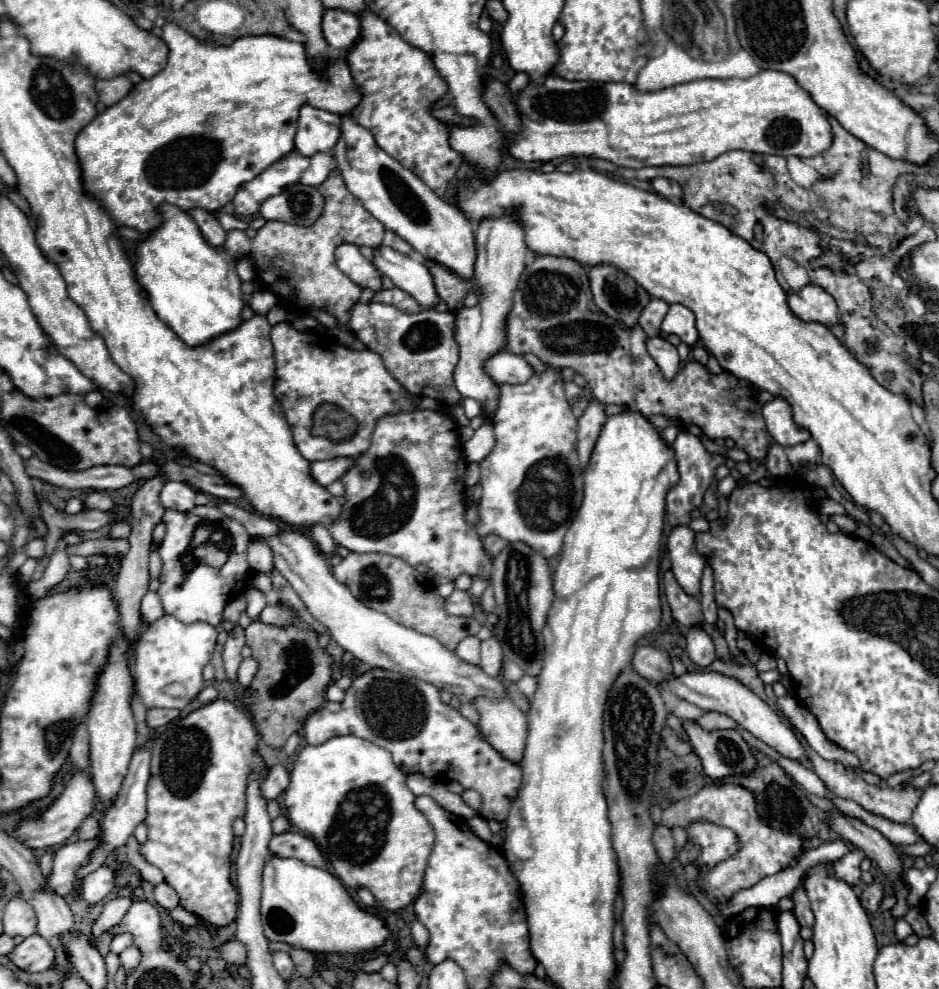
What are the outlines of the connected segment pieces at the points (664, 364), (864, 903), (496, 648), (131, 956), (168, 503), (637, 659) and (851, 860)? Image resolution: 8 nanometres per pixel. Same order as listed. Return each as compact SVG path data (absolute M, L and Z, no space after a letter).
M647 337L647 351L663 371L667 379L671 379L679 371L679 355L675 345L671 345L663 337Z
M873 883L873 885L865 887L865 891L859 895L861 907L867 913L875 913L879 909L879 905L881 905L881 899L883 899L883 887L879 883Z
M495 637L481 641L481 663L479 663L479 667L491 677L499 675L499 671L503 667L503 651L501 651L501 645Z
M127 947L121 955L119 955L119 959L121 959L121 967L123 969L135 969L135 965L139 963L139 949L135 949L135 947Z
M167 481L161 489L161 503L165 509L187 511L195 507L195 489L183 481Z
M657 645L637 647L631 665L641 677L645 677L645 679L649 679L653 683L659 683L665 675L673 673L669 653L665 649L661 649L661 647L657 647Z
M853 849L851 853L847 853L843 859L837 859L831 863L833 867L833 875L841 881L845 881L851 887L857 887L861 883L861 861L865 859L865 853L861 849Z

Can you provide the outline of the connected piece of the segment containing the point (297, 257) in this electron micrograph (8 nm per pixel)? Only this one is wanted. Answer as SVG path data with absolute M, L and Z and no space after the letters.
M333 169L317 189L325 197L325 209L313 225L303 227L283 221L267 221L253 239L247 237L245 231L229 231L225 251L235 259L251 257L255 261L261 287L271 289L271 293L281 299L285 309L305 311L305 307L321 307L341 325L347 325L349 309L359 301L361 289L355 289L355 283L337 269L333 251L341 243L355 243L377 249L381 245L385 227L375 217L371 217L367 209L363 209L357 197L351 195L337 169Z

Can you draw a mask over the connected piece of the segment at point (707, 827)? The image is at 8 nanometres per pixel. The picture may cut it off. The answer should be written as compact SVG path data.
M693 823L689 825L687 835L701 847L699 865L705 869L711 869L715 863L731 857L731 853L739 847L739 841L731 829L711 823Z

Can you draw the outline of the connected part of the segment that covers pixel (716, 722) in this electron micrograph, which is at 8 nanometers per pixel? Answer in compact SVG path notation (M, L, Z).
M707 711L697 721L699 725L703 725L703 729L737 729L739 727L735 719L717 711Z

